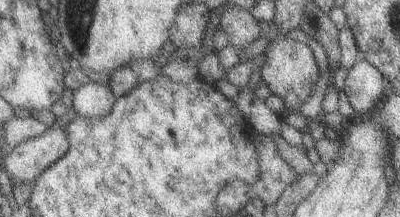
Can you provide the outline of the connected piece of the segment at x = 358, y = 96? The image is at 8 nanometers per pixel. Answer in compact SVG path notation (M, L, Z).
M358 56L353 66L347 69L342 85L342 94L347 98L355 117L375 108L381 100L383 76L367 60Z

